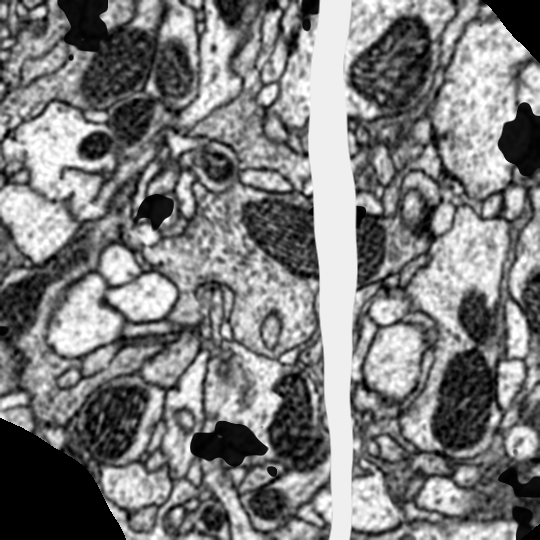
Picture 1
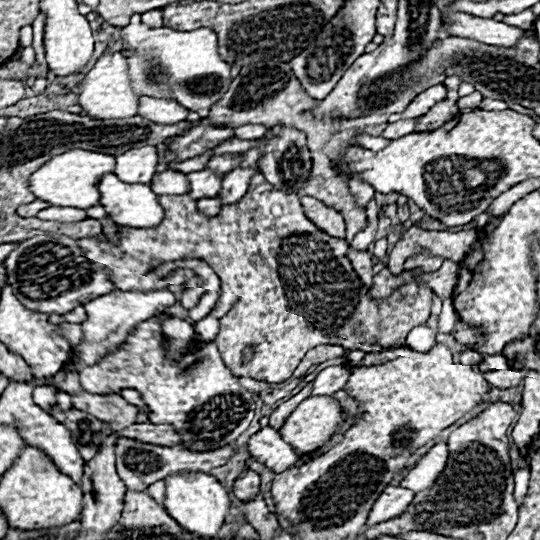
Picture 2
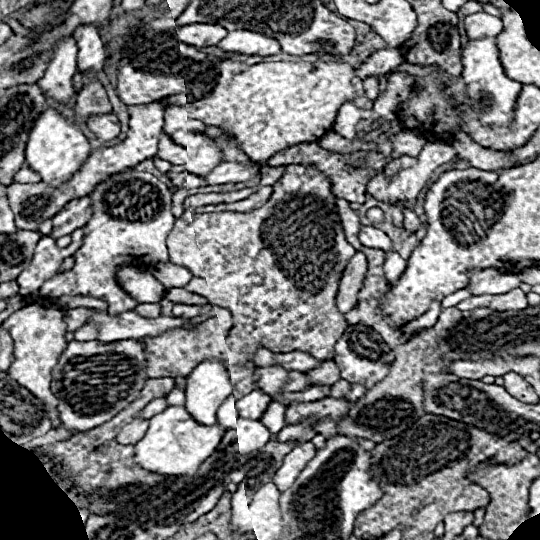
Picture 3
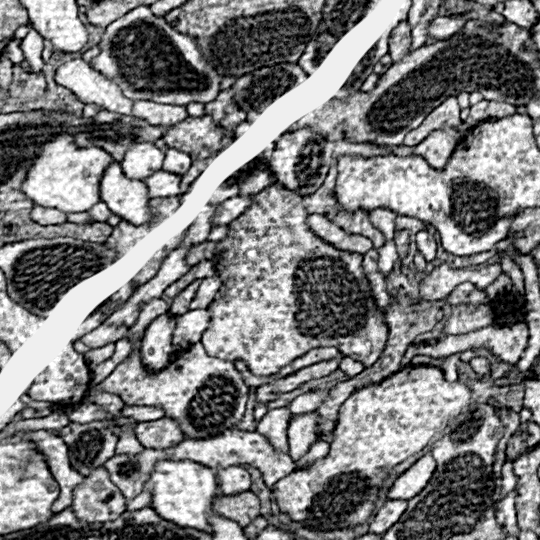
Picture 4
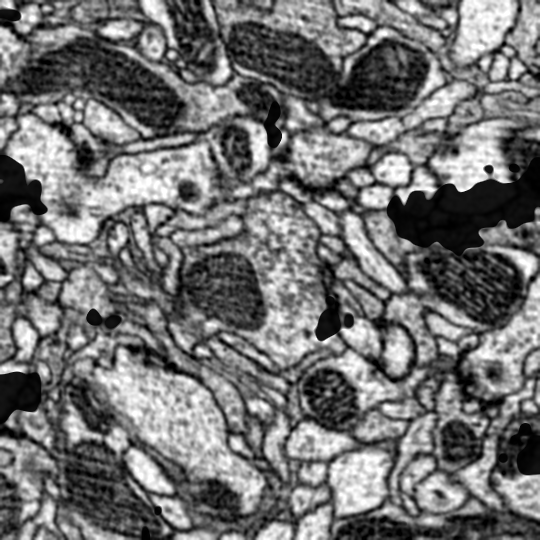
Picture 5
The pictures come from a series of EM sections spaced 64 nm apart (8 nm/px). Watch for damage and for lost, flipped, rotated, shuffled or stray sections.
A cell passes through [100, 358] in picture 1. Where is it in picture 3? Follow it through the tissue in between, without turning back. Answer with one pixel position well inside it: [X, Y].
[159, 404]

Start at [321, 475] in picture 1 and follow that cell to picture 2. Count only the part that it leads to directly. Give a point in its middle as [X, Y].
[138, 464]

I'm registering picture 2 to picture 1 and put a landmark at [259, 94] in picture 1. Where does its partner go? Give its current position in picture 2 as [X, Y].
[375, 136]

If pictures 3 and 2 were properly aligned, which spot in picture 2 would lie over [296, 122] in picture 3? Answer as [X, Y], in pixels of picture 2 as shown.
[401, 379]

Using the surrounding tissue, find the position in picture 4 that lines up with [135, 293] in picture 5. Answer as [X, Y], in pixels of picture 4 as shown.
[412, 312]

